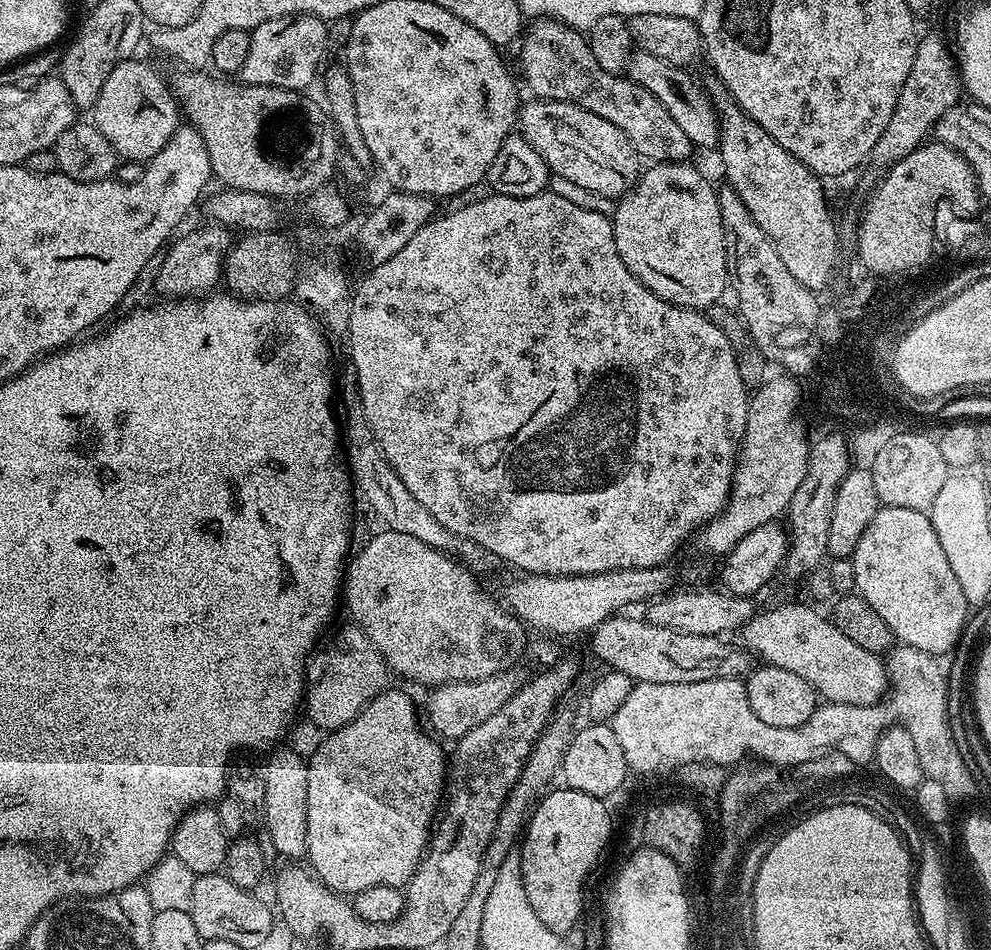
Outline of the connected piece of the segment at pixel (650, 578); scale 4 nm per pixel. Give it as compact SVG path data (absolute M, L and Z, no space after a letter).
M671 567L627 568L589 576L521 575L508 588L507 607L529 629L552 638L576 636L579 632L599 629L605 620L628 610L631 604L653 601L669 591L676 576Z

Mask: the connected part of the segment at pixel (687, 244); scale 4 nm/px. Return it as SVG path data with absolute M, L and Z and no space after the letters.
M659 161L649 165L612 212L615 250L626 268L654 294L680 308L703 311L718 301L728 286L730 261L727 236L721 222L719 195L711 184L685 161Z

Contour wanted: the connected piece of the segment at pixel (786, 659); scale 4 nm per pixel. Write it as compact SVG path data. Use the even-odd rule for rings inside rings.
M780 604L765 612L757 611L739 630L738 637L739 643L749 653L760 655L763 663L791 670L798 674L798 678L806 678L817 697L827 703L866 706L885 699L889 671L885 661L877 653L862 650L862 646L850 642L850 638L846 638L825 613L823 616L804 604Z

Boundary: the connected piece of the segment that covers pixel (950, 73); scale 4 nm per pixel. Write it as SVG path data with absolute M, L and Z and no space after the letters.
M928 36L925 40L923 37L917 43L914 66L910 66L902 94L898 94L898 106L894 106L894 114L890 114L890 126L886 126L882 138L874 142L870 164L879 170L887 170L909 156L933 135L938 118L961 100L962 85L953 49L949 45L947 48L940 36Z

